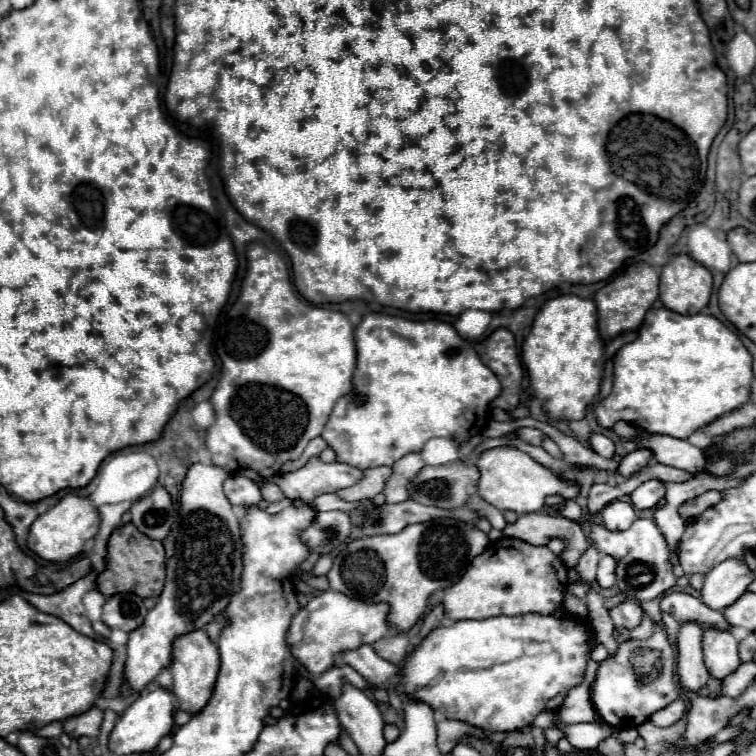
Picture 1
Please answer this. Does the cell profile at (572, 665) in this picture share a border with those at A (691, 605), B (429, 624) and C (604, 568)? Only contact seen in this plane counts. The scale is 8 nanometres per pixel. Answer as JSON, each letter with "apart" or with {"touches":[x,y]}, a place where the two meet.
{"A":"apart","B":{"touches":[432,630]},"C":"apart"}

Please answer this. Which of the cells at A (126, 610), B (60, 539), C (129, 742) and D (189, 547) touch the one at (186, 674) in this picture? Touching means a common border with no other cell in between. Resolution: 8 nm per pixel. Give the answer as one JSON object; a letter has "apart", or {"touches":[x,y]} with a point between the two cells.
{"A":"apart","B":"apart","C":{"touches":[174,699]},"D":{"touches":[179,636]}}

